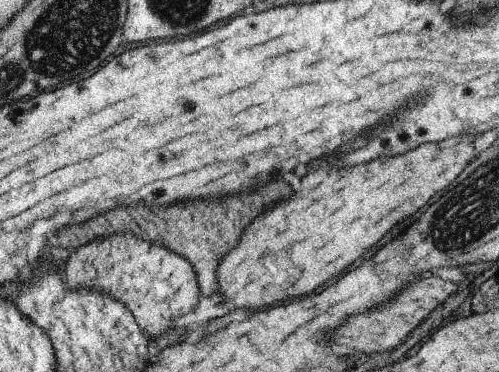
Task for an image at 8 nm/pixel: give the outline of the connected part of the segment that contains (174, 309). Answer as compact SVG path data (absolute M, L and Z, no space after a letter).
M113 234L79 246L74 253L66 255L65 286L71 290L87 288L109 294L133 314L149 339L159 338L171 330L175 324L173 317L183 318L197 308L200 290L193 266L163 246L133 238L133 234Z

